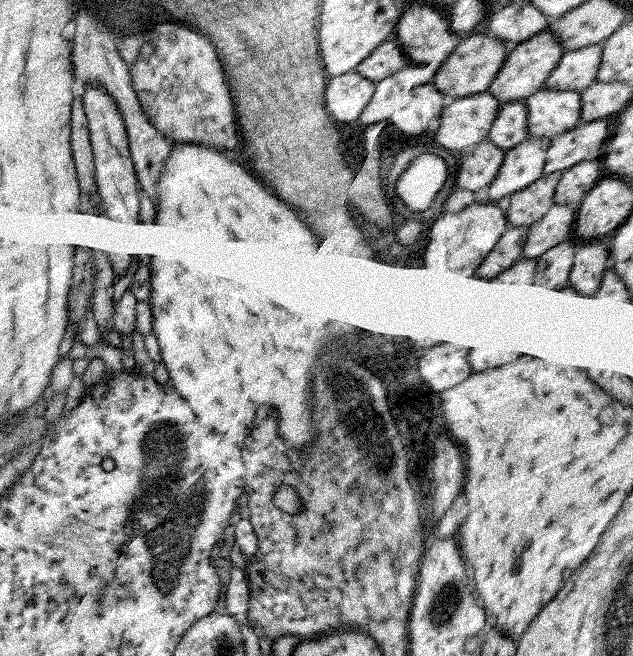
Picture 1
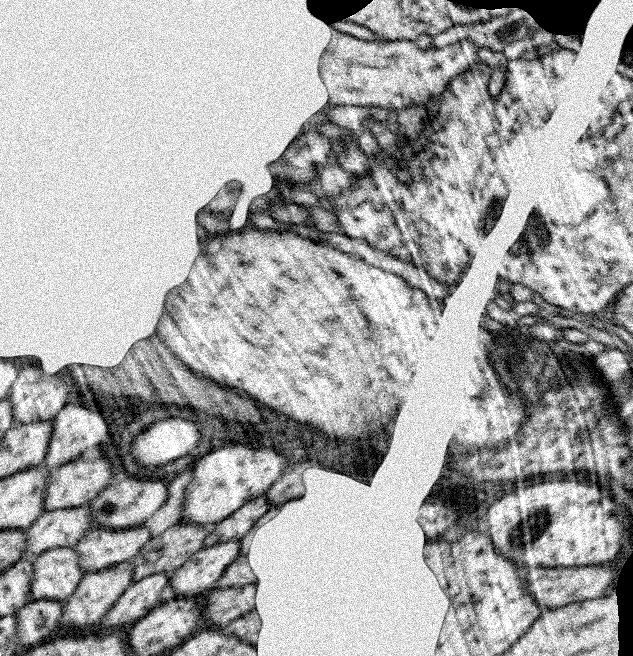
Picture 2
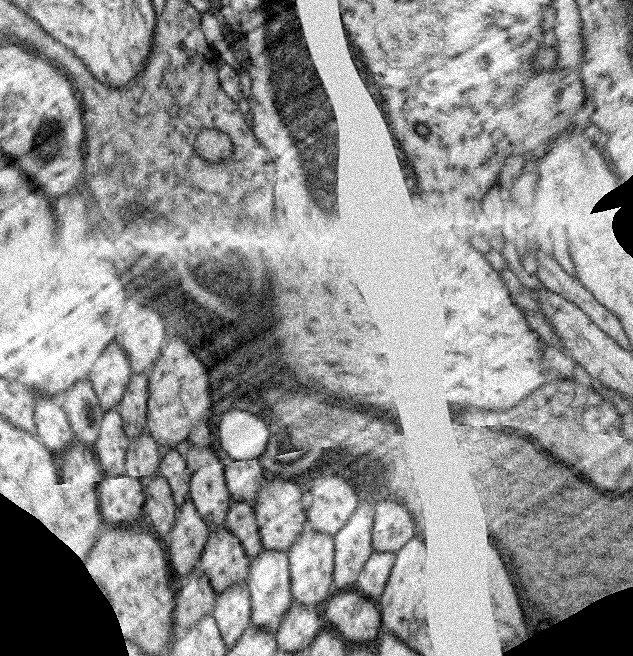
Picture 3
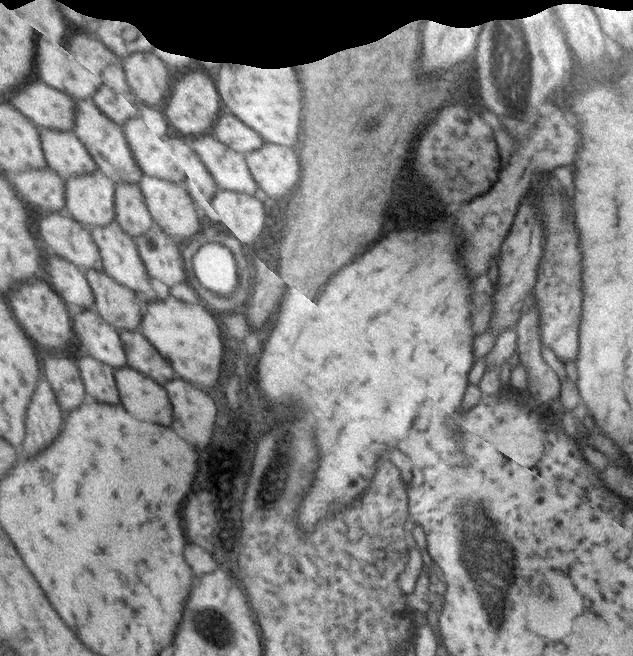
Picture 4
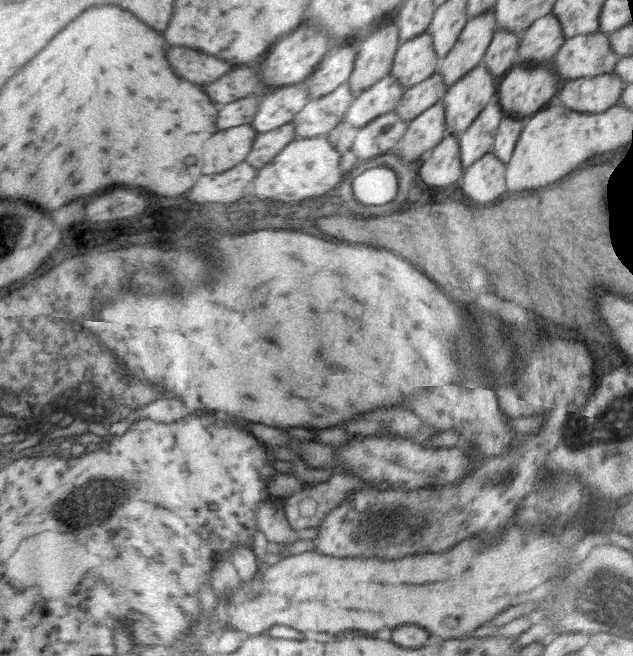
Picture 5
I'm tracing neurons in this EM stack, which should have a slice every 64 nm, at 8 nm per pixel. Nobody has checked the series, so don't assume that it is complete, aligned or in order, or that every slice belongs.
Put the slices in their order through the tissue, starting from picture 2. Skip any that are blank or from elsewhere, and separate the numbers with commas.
2, 5, 4, 1, 3

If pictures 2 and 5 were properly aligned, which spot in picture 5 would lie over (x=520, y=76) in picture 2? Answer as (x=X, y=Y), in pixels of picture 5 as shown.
(x=92, y=640)

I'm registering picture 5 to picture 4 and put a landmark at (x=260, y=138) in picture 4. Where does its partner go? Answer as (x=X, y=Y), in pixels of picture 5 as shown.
(x=506, y=164)

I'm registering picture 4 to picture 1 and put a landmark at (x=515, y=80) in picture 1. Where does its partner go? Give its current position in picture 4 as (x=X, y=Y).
(x=125, y=168)

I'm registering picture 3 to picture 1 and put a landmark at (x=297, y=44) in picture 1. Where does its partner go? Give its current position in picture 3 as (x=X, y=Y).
(x=518, y=537)

